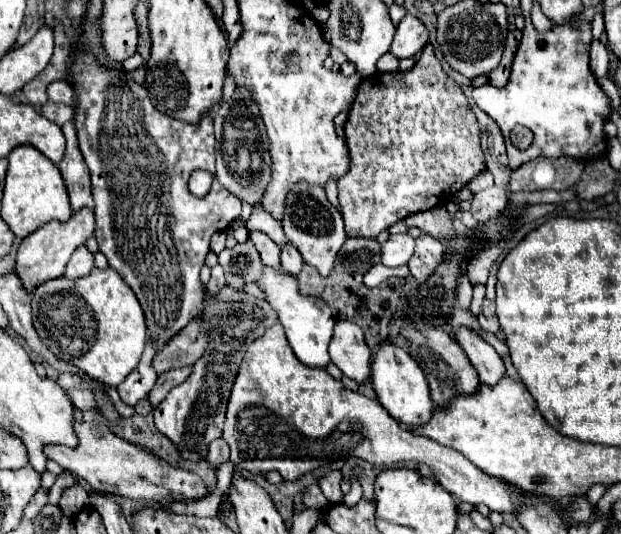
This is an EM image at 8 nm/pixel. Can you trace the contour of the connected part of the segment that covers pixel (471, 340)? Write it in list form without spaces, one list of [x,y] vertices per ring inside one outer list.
[[[461,326],[457,330],[457,342],[465,350],[469,362],[479,374],[479,380],[487,386],[495,386],[505,376],[505,364],[491,344],[487,344],[479,334]]]

